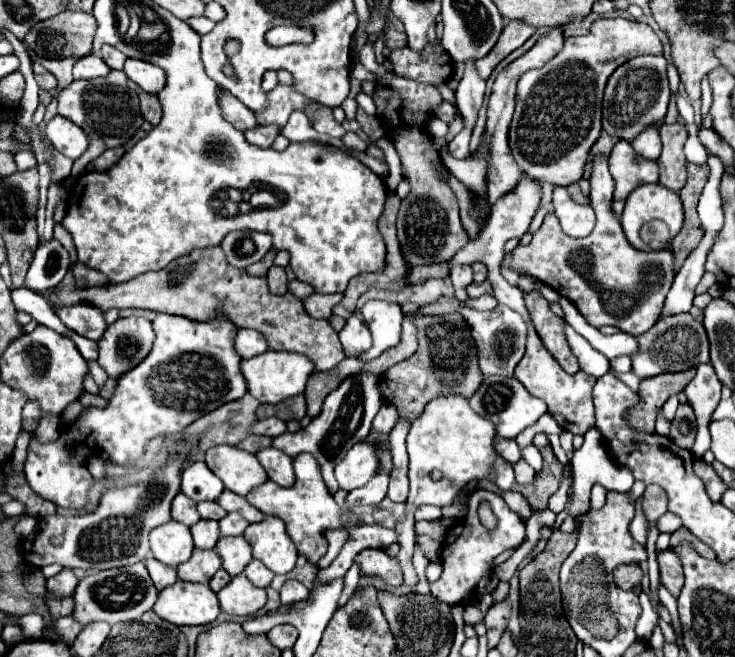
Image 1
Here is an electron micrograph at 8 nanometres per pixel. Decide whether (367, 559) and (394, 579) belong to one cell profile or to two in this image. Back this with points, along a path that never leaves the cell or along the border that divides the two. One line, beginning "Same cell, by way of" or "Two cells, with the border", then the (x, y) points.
Same cell, by way of (382, 568)

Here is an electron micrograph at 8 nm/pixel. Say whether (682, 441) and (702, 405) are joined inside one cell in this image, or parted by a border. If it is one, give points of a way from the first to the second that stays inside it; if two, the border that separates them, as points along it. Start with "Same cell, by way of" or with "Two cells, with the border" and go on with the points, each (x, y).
Two cells, with the border (683, 399), (685, 399), (686, 402), (689, 402), (691, 404), (691, 407), (695, 412), (697, 421), (697, 435), (693, 448), (691, 450)

